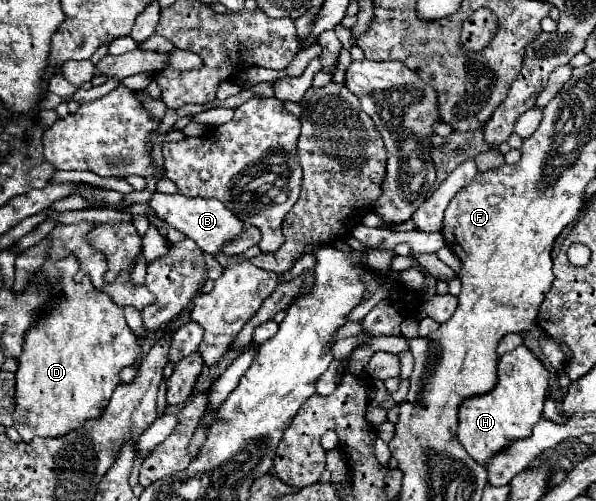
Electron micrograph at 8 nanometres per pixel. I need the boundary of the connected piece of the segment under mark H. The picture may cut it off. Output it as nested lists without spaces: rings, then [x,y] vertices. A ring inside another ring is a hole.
[[[520,344],[516,350],[506,352],[498,360],[498,384],[494,390],[478,396],[466,398],[458,408],[458,438],[466,452],[484,464],[492,454],[500,452],[500,448],[508,446],[508,442],[518,438],[528,438],[532,434],[532,426],[540,420],[546,390],[550,382],[550,372],[546,366],[534,356],[534,352]]]

